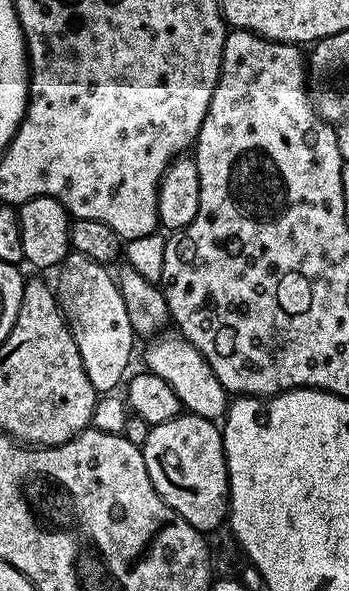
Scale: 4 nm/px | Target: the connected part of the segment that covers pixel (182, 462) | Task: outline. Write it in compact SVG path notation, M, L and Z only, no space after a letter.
M182 413L171 421L163 421L159 425L150 427L144 443L140 444L143 461L147 465L147 473L163 501L183 521L187 521L196 531L210 533L217 526L226 522L229 513L229 474L227 461L223 449L221 427L214 420L204 419L198 415Z

